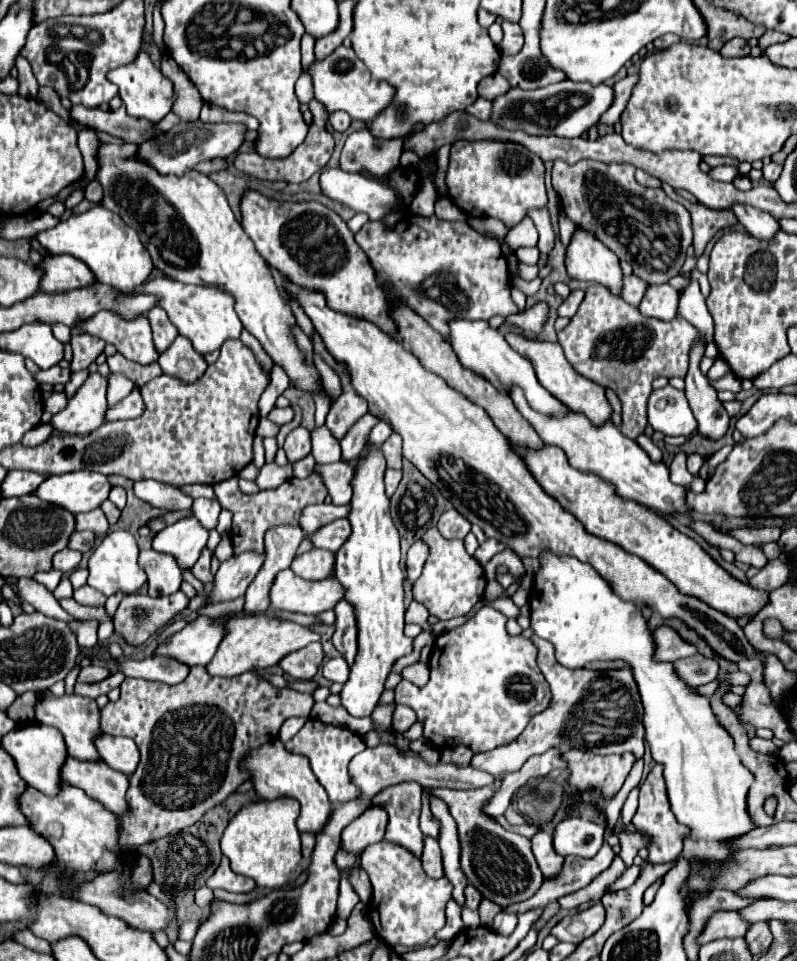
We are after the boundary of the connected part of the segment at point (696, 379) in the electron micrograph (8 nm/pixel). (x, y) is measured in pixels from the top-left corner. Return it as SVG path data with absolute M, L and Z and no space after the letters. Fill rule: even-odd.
M695 340L689 354L689 370L685 376L685 396L699 422L699 432L709 438L721 438L729 428L729 414L717 400L717 392L701 374L699 362L705 352L705 342Z

